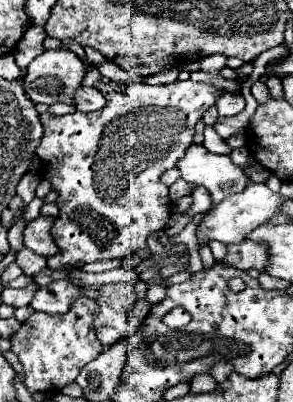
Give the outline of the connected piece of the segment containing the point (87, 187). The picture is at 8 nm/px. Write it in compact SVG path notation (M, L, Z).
M100 79L94 83L94 87L106 97L106 107L102 107L100 111L92 111L92 113L70 113L70 115L52 115L52 113L44 113L40 115L40 123L44 127L44 135L40 139L40 145L36 147L36 155L38 159L42 161L42 169L40 173L46 173L50 169L54 169L54 177L50 177L50 187L52 191L58 193L58 199L56 199L56 205L58 205L58 217L54 221L54 227L52 227L52 235L56 239L56 245L60 247L60 253L52 259L48 259L48 267L50 269L60 269L60 267L70 267L72 263L94 263L94 261L104 261L104 259L114 259L114 257L124 257L128 255L130 251L134 249L144 249L146 247L146 239L150 233L154 231L162 231L172 215L172 203L168 199L168 187L160 181L160 175L166 171L166 169L172 169L176 167L178 159L184 157L184 151L186 147L192 143L192 137L194 137L194 125L196 121L204 115L204 111L216 103L216 97L218 97L218 89L212 87L212 85L202 85L202 83L194 83L194 81L176 81L172 85L160 85L160 87L154 87L154 85L148 85L148 83L118 83L118 81L110 81L110 79Z

